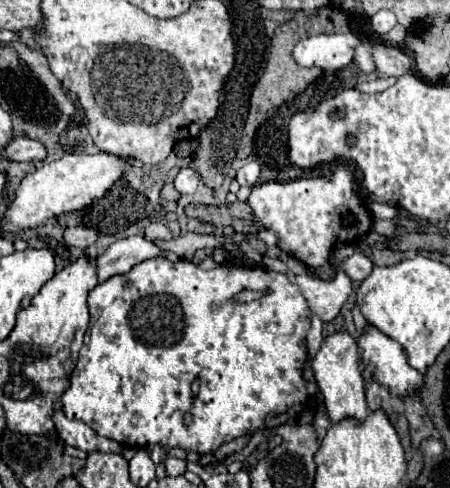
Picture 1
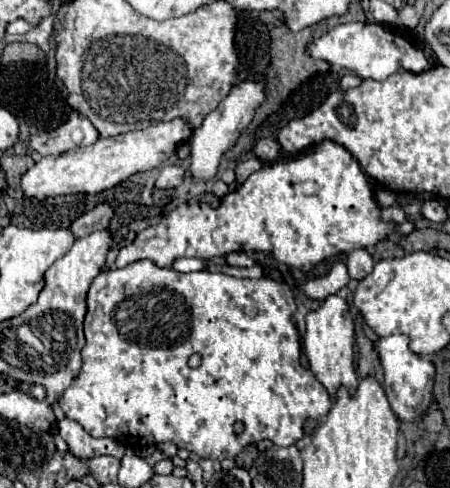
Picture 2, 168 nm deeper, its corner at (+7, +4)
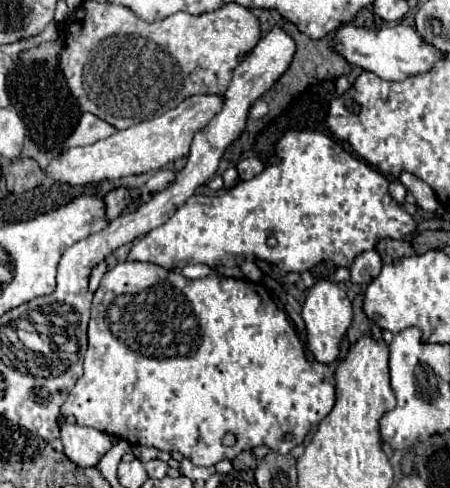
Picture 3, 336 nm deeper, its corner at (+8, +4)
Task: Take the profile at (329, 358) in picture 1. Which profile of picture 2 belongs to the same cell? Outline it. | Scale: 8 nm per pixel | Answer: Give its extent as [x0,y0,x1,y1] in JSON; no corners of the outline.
[303,295,359,401]

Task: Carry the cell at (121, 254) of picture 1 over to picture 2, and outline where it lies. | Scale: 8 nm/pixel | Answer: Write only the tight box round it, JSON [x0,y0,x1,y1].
[115,141,393,271]

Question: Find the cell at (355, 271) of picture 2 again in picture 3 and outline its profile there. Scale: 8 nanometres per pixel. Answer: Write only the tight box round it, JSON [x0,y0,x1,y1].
[350,251,382,285]

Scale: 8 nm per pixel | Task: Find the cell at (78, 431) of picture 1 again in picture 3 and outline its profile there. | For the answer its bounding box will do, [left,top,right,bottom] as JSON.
[60,423,112,467]

